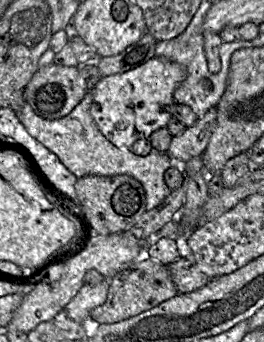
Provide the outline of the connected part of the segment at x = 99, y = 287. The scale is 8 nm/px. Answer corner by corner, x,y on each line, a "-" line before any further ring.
107,278
96,285
83,284
74,298
65,306
64,312
77,323
88,324
90,312
106,301
109,287
110,280

